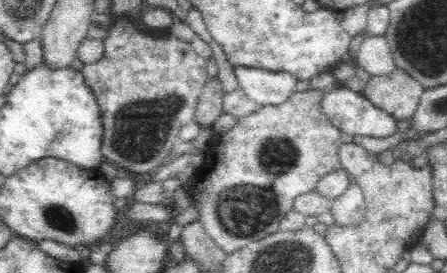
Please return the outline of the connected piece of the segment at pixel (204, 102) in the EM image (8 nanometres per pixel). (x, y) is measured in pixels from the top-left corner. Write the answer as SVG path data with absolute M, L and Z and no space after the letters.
M209 78L198 99L194 122L201 129L211 128L222 115L223 84L218 78Z

